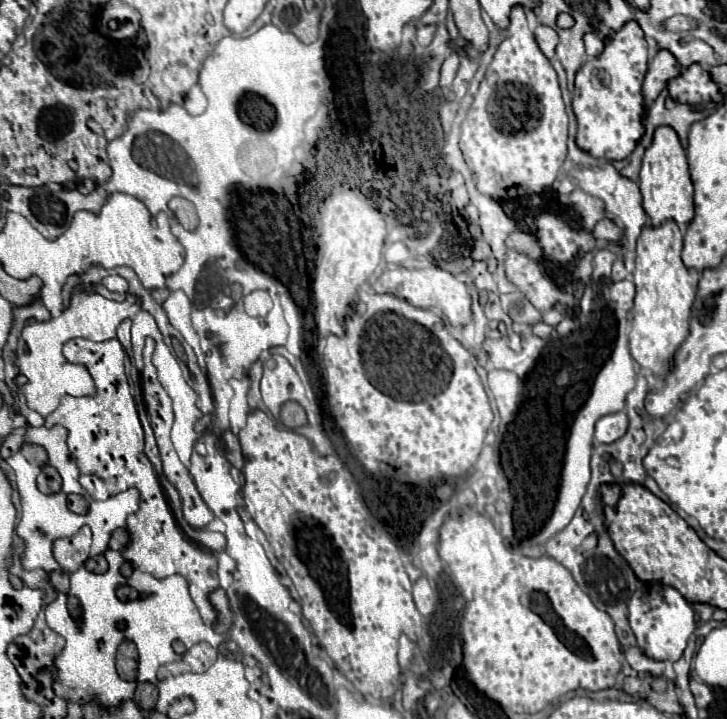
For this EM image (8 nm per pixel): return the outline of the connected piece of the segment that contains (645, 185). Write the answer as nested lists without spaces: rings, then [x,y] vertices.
[[[659,127],[655,131],[653,145],[645,151],[643,167],[639,175],[639,189],[643,197],[643,209],[651,217],[651,223],[657,227],[667,219],[677,221],[679,225],[691,223],[691,215],[695,215],[693,207],[693,185],[687,171],[687,157],[679,143],[677,133],[671,127]]]

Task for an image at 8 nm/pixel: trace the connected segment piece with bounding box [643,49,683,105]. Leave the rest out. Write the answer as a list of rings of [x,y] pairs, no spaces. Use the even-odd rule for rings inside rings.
[[[659,49],[655,57],[649,61],[649,71],[643,81],[645,105],[651,105],[655,97],[667,87],[667,83],[675,79],[675,75],[679,75],[681,71],[683,67],[679,67],[679,61],[675,59],[675,55],[671,55],[671,51]]]

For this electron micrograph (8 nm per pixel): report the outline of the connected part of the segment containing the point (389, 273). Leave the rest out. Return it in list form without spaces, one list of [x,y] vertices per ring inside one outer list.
[[[427,267],[427,269],[387,269],[373,281],[373,289],[377,293],[389,293],[399,295],[401,299],[407,299],[407,303],[421,307],[421,309],[437,309],[441,311],[453,327],[463,327],[473,319],[471,311],[471,295],[463,281],[459,281],[449,271],[443,271],[439,267]]]

